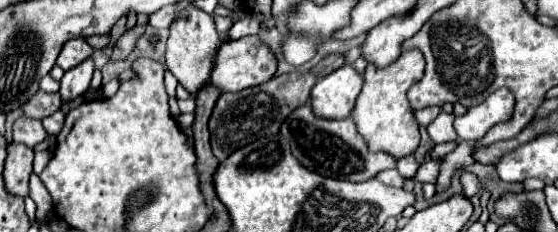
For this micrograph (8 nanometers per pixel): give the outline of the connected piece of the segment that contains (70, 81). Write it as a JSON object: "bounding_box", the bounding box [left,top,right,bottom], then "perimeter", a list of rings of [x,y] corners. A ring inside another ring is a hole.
{"bounding_box":[59,59,93,103],"perimeter":[[[87,59],[83,65],[67,71],[61,79],[61,89],[59,89],[61,101],[69,103],[69,101],[81,97],[89,89],[91,75],[93,75],[93,61],[91,59]]]}

